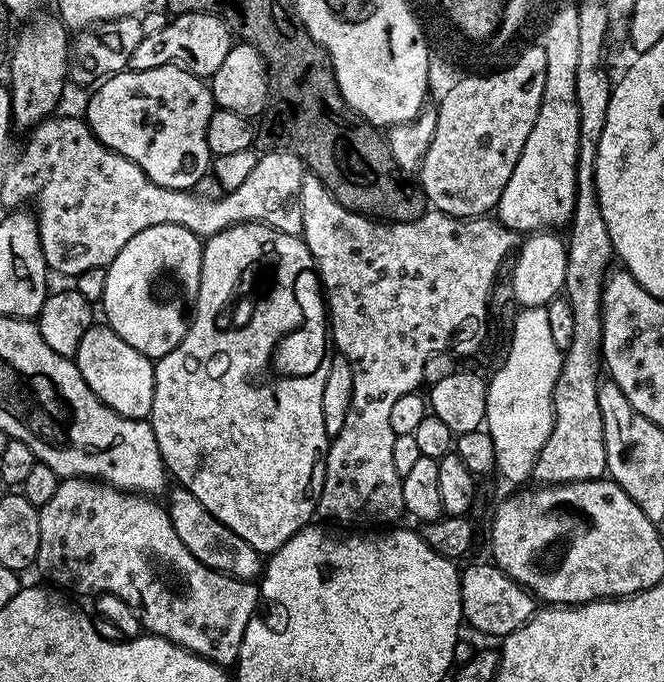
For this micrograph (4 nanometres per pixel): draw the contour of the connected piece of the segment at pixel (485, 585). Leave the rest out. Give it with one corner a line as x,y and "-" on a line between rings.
495,563
472,564
468,569
463,569
460,578
460,597
464,620
472,628
485,632
488,636
503,638
509,636
526,623
538,611
537,601
527,588
514,582

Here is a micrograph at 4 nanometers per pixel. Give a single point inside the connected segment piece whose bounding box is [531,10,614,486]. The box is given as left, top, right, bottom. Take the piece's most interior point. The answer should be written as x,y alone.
576,450

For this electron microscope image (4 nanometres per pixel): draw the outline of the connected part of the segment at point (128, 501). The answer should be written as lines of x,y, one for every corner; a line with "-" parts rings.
82,476
61,479
58,490
54,490
54,498
38,510
40,545
35,571
40,571
49,585
60,590
69,588
89,598
102,592
122,598
122,602
134,610
145,633
166,638
215,664
235,665
240,659
246,626
250,626
257,615
256,607
262,604
260,589
253,581
236,580
198,562
198,558
182,546
182,538
174,531
167,507
160,505
159,508
156,502
143,494
123,492
99,480

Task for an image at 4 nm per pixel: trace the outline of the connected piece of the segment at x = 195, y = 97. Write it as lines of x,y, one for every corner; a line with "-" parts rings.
163,64
157,68
151,68
150,70
138,70
137,72
125,70
118,72
115,76
109,76
99,81
99,83
95,85
94,91
96,91
96,93
89,98
88,113
86,113
86,119
89,126
92,127
92,132
107,148
114,150
118,154
122,154
126,158
130,158
130,162
134,162
138,165
155,184
173,188
174,190
192,190
195,183
198,182
203,175
210,172
210,161
213,159
213,155
212,151
208,149
207,126
214,111
214,101
211,87
209,87
201,77
190,74
185,68
179,68
177,64

